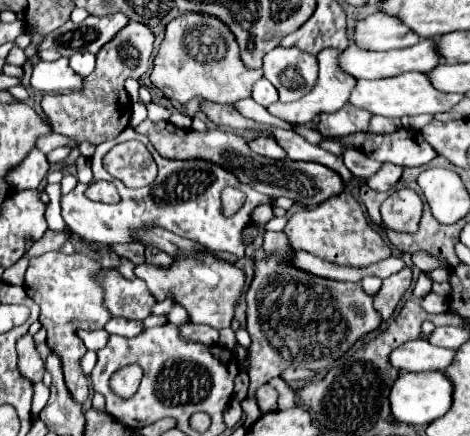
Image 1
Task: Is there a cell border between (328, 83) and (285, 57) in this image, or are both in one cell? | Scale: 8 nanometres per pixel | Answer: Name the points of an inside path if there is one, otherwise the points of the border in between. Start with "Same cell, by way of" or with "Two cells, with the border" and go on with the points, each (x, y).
Two cells, with the border (278, 101), (284, 103), (294, 102), (313, 91), (314, 85), (318, 80), (318, 60), (316, 57)

